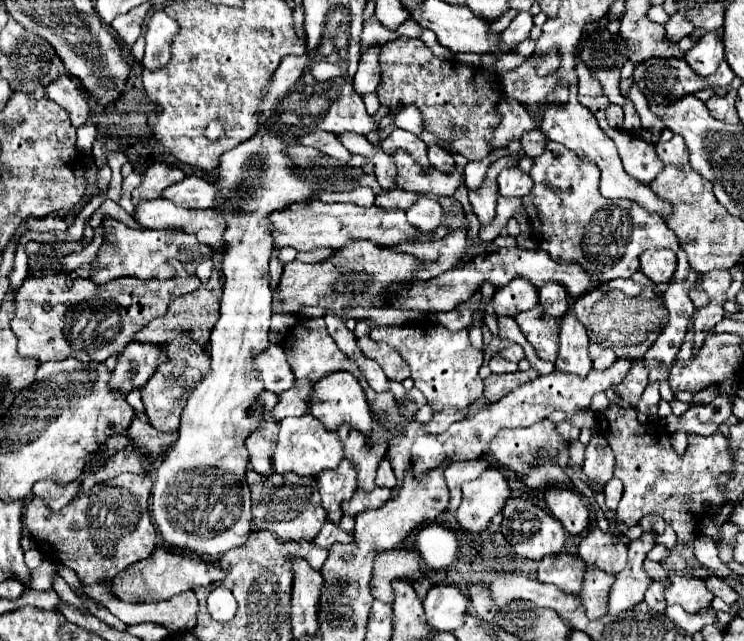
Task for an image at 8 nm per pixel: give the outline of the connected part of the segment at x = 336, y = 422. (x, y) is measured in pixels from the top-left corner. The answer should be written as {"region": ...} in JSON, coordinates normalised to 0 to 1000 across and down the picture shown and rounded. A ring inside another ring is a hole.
{"region":[[[452,579],[452,582],[444,582],[444,585],[433,588],[430,594],[425,594],[419,604],[419,616],[414,622],[414,638],[425,654],[430,654],[446,672],[454,669],[460,660],[478,666],[489,679],[497,679],[497,672],[500,672],[497,632],[492,629],[492,616],[473,582]]]}

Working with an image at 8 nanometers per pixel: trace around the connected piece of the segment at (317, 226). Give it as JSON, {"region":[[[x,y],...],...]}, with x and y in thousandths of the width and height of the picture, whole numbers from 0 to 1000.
{"region":[[[417,314],[409,323],[392,320],[387,329],[374,329],[363,335],[368,348],[368,379],[371,385],[395,385],[398,392],[422,392],[427,385],[457,388],[473,373],[495,373],[511,382],[532,382],[540,376],[556,376],[562,360],[548,348],[543,329],[513,329],[508,320],[492,326],[476,317],[433,317]]]}

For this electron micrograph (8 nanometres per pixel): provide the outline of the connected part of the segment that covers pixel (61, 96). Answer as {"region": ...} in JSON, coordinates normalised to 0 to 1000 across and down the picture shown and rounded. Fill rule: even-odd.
{"region":[[[83,117],[75,129],[65,133],[62,136],[62,151],[91,170],[97,195],[102,201],[116,195],[116,192],[129,192],[124,176],[121,176],[116,145],[110,142],[110,136],[94,117]]]}

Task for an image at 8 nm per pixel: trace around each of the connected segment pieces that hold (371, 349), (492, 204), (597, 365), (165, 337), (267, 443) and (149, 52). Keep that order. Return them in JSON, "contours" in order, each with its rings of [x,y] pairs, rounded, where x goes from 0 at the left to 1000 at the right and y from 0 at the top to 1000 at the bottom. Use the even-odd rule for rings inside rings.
{"contours":[[[[489,523],[487,529],[481,529],[481,541],[489,548],[489,554],[495,554],[503,563],[508,563],[508,569],[516,576],[522,591],[543,594],[546,588],[551,588],[548,566],[538,557],[535,548],[530,548],[519,535],[508,535],[508,532],[497,529],[495,523]]],[[[694,242],[669,248],[667,254],[661,254],[661,257],[656,261],[653,276],[651,276],[651,285],[645,289],[645,295],[629,298],[632,320],[634,320],[634,326],[637,326],[637,332],[642,335],[642,345],[645,345],[648,351],[661,348],[661,342],[664,342],[664,335],[667,335],[667,314],[669,314],[669,282],[667,282],[667,276],[672,273],[675,264],[685,261],[688,254],[696,254],[696,245],[694,245]]],[[[793,535],[793,554],[796,554],[796,563],[798,563],[798,576],[804,576],[804,579],[823,573],[823,566],[828,563],[825,548],[820,541],[806,538],[806,535]]],[[[288,420],[285,435],[280,441],[272,441],[269,451],[258,460],[247,460],[242,466],[231,470],[231,479],[226,482],[226,488],[220,495],[207,498],[199,510],[194,510],[191,516],[183,520],[180,532],[196,532],[196,535],[212,535],[220,538],[226,532],[231,532],[234,526],[239,526],[242,520],[253,520],[269,541],[274,541],[282,529],[282,516],[293,498],[293,482],[296,482],[296,463],[298,463],[298,445],[296,445],[296,426]]],[[[352,657],[349,666],[331,685],[331,697],[336,704],[336,729],[349,741],[368,741],[366,732],[366,704],[371,694],[374,660]]],[[[210,17],[199,33],[196,48],[196,86],[191,92],[191,101],[202,111],[210,111],[220,105],[228,92],[228,64],[239,48],[239,36],[228,30],[223,20]]]]}

